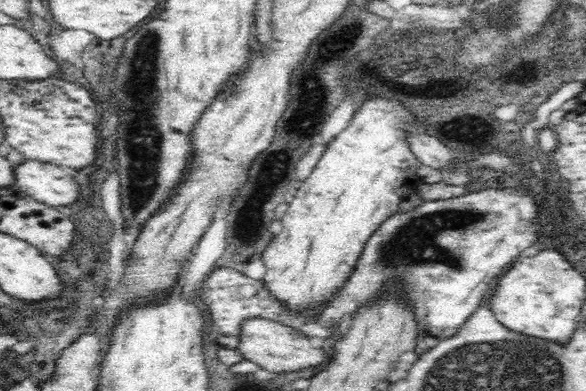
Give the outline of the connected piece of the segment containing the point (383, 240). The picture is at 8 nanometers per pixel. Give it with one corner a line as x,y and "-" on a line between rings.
516,188
482,189
460,197
424,201
422,205
416,205
408,211
394,213
366,241
364,251
344,285
338,287
336,293
330,299
326,299
321,308
313,314
290,308
286,302
266,288
264,279
252,279
232,268
220,266
202,287
202,300
206,301
210,311
208,315
211,335
208,340
217,339
217,343
226,348
238,348
243,339
242,325
258,317
291,327
302,332
304,336
328,339
336,335
338,329
344,332
349,326
349,323
344,325
344,321
352,322
352,315
356,315
362,307
382,301
384,295
394,295
396,301
409,307
416,330
421,329
428,338
442,341
458,336
458,331
476,313
476,309
487,302
490,291
495,287
502,271
514,265
516,259
521,257
520,253
538,240
542,228
537,222
539,214
534,198
526,195
522,189

